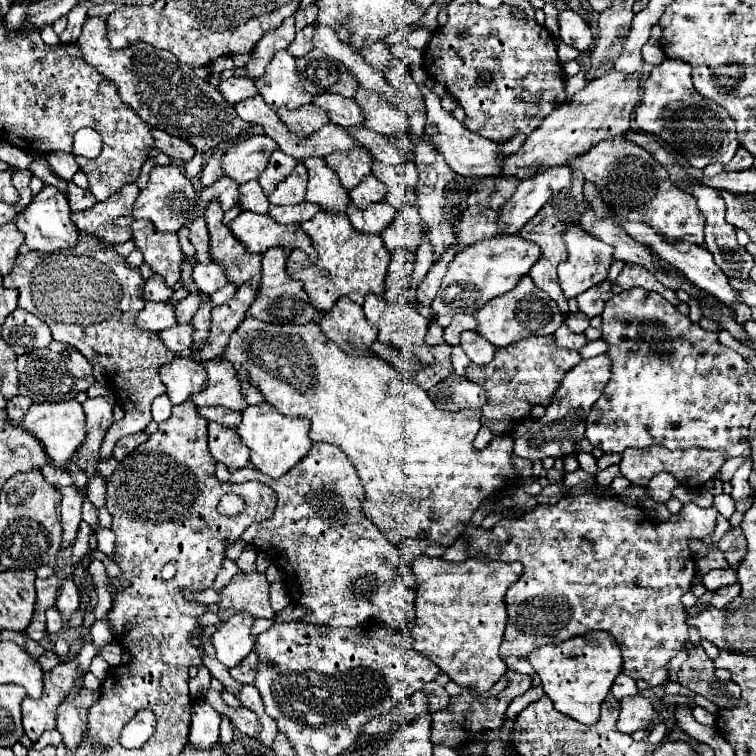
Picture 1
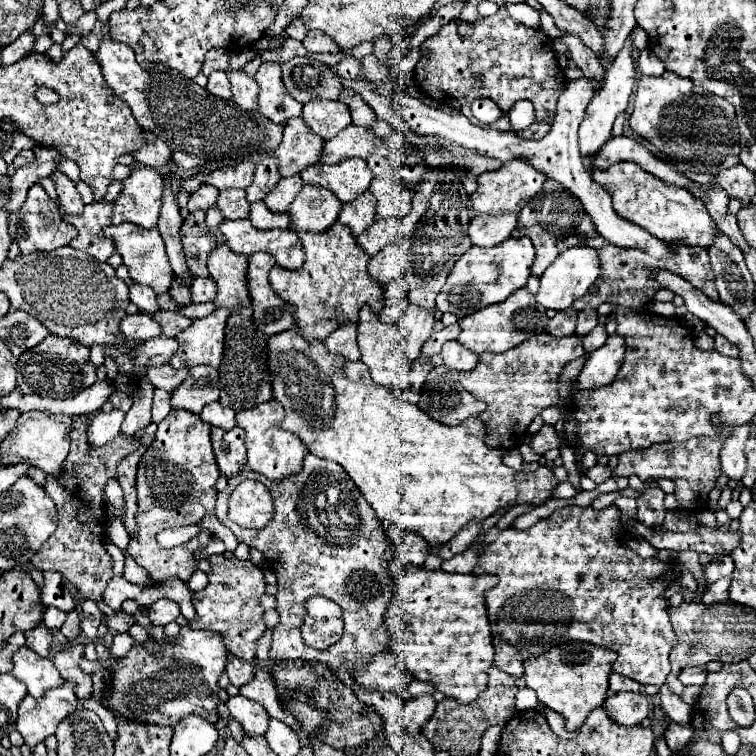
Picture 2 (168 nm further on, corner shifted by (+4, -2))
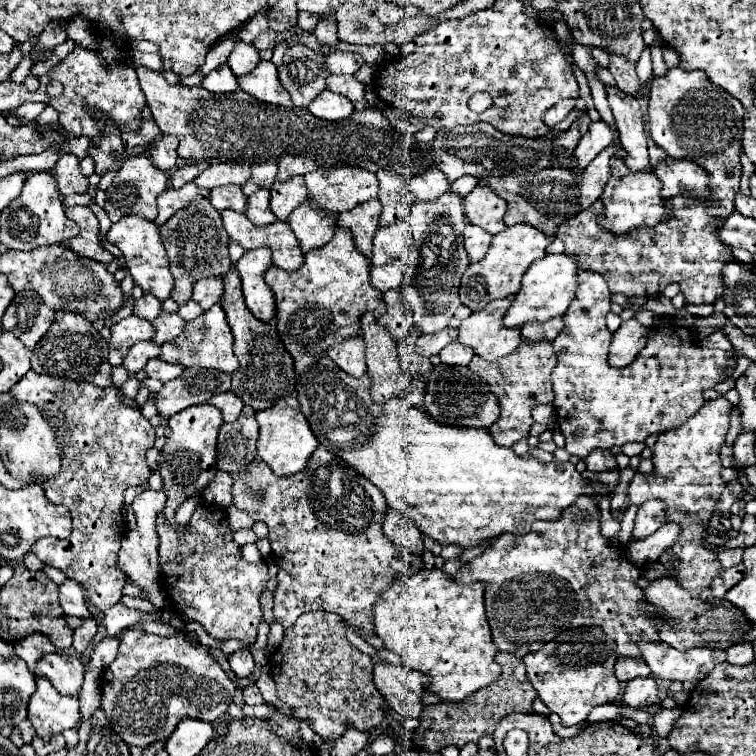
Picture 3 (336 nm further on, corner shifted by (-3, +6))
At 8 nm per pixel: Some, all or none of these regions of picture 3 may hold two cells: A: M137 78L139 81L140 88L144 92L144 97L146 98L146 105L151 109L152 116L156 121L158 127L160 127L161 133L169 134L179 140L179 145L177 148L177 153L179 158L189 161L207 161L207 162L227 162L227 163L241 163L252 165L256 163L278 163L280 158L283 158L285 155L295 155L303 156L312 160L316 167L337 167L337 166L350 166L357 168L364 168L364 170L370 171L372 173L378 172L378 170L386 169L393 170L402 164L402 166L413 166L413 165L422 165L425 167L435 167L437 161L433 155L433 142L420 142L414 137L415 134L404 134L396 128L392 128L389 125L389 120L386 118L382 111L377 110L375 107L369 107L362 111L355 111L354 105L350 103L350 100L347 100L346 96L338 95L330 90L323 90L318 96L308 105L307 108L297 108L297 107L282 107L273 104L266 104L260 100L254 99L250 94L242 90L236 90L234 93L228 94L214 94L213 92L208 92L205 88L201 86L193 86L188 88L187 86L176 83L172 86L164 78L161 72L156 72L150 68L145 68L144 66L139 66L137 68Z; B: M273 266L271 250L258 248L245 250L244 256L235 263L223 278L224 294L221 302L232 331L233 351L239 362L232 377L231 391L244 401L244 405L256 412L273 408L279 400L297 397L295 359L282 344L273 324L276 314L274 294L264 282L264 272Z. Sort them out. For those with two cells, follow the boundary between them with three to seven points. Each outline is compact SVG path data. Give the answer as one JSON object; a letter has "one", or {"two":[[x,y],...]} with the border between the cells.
{"A":{"two":[[307,107],[313,115],[329,120],[344,119],[355,111]]},"B":{"two":[[234,266],[239,275],[245,306],[259,319],[272,323]]}}

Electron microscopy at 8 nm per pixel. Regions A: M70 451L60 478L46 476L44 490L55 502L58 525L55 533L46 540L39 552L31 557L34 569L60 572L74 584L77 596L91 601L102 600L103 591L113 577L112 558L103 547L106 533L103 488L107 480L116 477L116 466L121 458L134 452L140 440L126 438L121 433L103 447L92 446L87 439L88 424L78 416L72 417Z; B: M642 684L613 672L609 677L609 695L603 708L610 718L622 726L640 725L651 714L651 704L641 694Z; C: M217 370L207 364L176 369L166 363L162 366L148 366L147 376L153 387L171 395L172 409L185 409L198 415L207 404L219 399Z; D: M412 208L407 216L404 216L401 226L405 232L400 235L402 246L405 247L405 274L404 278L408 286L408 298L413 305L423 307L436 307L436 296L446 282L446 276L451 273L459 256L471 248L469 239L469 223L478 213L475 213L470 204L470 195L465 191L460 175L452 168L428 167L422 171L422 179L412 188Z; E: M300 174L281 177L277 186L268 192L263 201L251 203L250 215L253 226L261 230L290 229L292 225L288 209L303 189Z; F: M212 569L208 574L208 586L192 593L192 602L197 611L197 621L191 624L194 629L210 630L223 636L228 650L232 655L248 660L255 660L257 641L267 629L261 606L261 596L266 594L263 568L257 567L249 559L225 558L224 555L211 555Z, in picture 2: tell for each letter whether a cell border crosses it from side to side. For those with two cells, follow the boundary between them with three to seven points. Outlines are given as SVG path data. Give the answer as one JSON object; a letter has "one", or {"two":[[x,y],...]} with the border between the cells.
{"A":"one","B":{"two":[[640,691],[626,690],[609,694]]},"C":{"two":[[190,369],[188,376],[170,394]]},"D":"one","E":{"two":[[263,201],[271,211],[287,212]]},"F":"one"}

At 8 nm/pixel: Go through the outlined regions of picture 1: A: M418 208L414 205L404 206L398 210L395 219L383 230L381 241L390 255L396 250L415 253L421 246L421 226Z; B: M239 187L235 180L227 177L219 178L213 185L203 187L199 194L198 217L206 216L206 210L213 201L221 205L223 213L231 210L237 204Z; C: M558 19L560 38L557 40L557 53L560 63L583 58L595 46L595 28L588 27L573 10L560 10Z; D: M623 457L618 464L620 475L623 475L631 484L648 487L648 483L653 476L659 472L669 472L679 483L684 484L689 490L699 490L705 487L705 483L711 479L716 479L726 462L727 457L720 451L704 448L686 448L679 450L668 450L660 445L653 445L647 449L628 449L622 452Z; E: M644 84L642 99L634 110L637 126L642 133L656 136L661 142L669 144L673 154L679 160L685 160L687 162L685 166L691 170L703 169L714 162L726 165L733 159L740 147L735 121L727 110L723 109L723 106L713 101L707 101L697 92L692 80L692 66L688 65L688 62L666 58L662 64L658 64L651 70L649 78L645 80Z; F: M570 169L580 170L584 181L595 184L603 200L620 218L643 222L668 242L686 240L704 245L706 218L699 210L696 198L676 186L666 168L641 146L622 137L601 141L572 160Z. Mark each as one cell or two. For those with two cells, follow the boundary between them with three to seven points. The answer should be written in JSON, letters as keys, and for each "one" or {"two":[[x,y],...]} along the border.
{"A":"one","B":"one","C":{"two":[[559,40],[572,45],[583,55]]},"D":"one","E":"one","F":"one"}

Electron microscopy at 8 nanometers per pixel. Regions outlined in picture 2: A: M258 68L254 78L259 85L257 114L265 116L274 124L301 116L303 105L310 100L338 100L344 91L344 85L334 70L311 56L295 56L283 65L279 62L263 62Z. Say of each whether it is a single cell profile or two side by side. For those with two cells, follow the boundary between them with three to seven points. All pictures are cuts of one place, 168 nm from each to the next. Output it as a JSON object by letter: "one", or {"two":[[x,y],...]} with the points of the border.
{"A":{"two":[[282,65],[280,68],[284,87],[303,104]]}}

